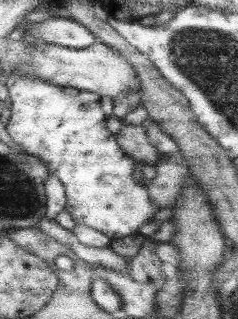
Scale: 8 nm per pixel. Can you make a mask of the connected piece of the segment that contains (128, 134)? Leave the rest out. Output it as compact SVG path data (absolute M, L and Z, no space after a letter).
M144 124L139 126L123 125L114 135L119 148L136 162L154 165L158 160L158 152L150 140L147 140Z

